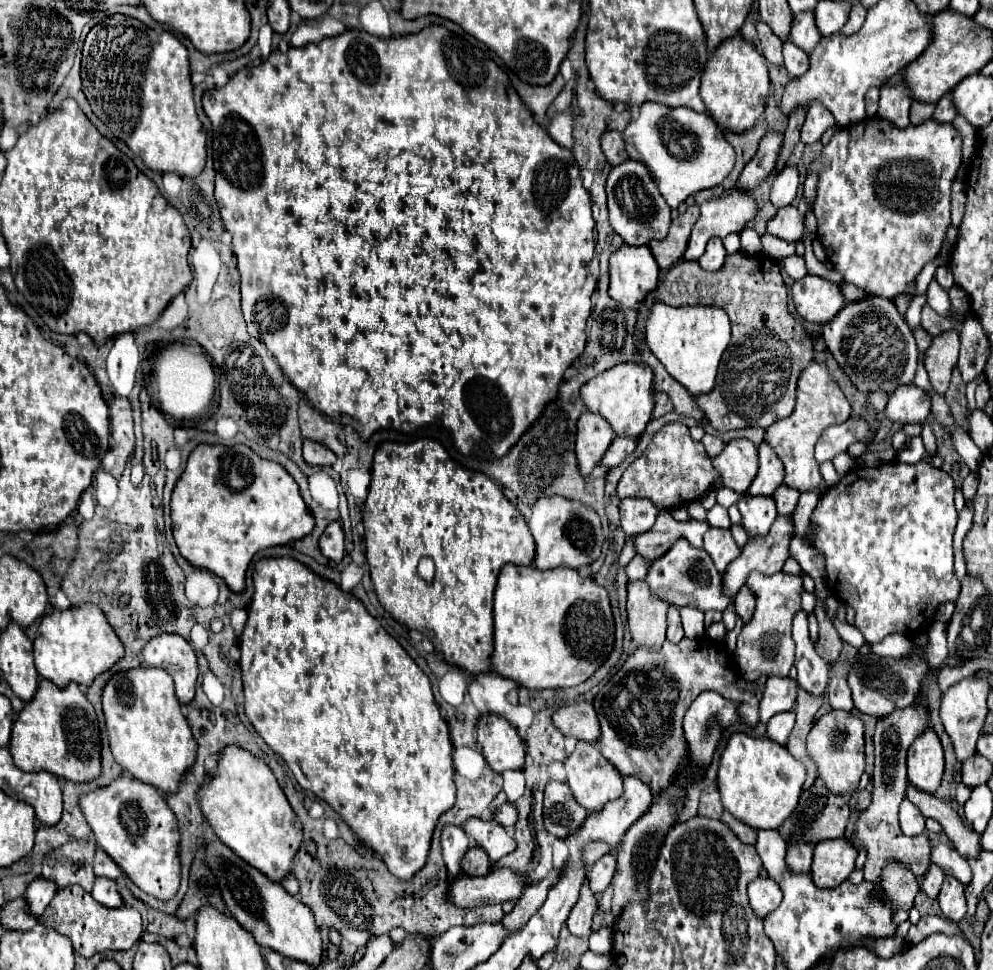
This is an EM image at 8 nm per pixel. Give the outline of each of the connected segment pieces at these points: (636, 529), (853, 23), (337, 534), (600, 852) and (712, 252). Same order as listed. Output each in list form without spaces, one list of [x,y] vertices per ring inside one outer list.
[[[635,498],[621,500],[621,526],[629,536],[637,536],[651,530],[657,514],[659,510],[657,506],[653,506],[653,502]]]
[[[853,4],[851,14],[849,14],[849,20],[847,20],[847,24],[841,28],[841,32],[847,34],[847,36],[849,36],[849,34],[855,34],[855,32],[863,26],[865,14],[867,14],[867,10],[865,10],[861,4]]]
[[[333,522],[331,526],[327,526],[325,534],[321,536],[319,540],[319,546],[321,546],[321,552],[325,558],[333,560],[333,562],[341,562],[343,556],[345,556],[345,546],[343,546],[343,530],[337,522]]]
[[[587,842],[587,844],[585,844],[585,850],[583,850],[583,866],[585,866],[585,872],[589,872],[589,870],[593,868],[593,864],[595,864],[601,856],[605,856],[605,854],[609,854],[609,852],[615,852],[615,850],[617,850],[617,846],[611,848],[611,846],[607,846],[605,842]]]
[[[711,238],[711,240],[707,242],[705,254],[703,254],[697,262],[699,262],[699,266],[701,266],[703,270],[715,272],[715,270],[719,270],[719,268],[723,266],[725,256],[727,256],[727,252],[725,252],[725,248],[723,248],[721,238]]]

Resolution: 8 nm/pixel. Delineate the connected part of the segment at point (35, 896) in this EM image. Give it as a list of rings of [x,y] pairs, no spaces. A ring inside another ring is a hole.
[[[35,878],[23,896],[27,904],[27,912],[39,918],[55,894],[57,894],[57,886],[53,886],[53,882],[45,878]]]

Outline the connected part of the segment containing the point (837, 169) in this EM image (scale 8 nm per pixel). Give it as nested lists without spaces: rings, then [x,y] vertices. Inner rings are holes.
[[[867,116],[833,134],[809,170],[819,172],[815,196],[817,238],[827,252],[827,260],[843,274],[845,282],[871,294],[893,298],[939,254],[945,232],[951,226],[951,184],[961,166],[961,146],[963,138],[957,128],[935,118],[917,126],[897,128],[881,116]]]

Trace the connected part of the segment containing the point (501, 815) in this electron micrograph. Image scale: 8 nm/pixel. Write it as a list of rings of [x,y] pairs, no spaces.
[[[505,802],[503,806],[497,808],[497,812],[495,812],[493,818],[495,818],[497,822],[501,822],[501,826],[505,826],[505,828],[515,826],[515,822],[517,822],[517,808],[515,808],[515,804]]]

